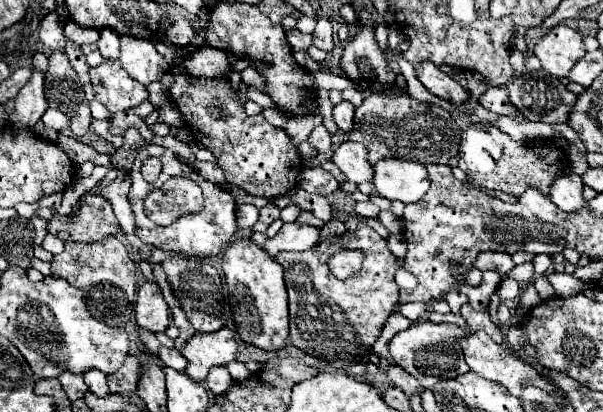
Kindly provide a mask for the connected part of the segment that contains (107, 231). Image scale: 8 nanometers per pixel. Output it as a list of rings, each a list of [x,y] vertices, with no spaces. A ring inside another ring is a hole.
[[[89,191],[81,197],[81,209],[77,211],[77,221],[67,223],[67,217],[59,217],[53,213],[47,229],[59,235],[61,241],[101,241],[101,237],[109,237],[117,233],[119,221],[107,199],[99,195],[91,195]]]

